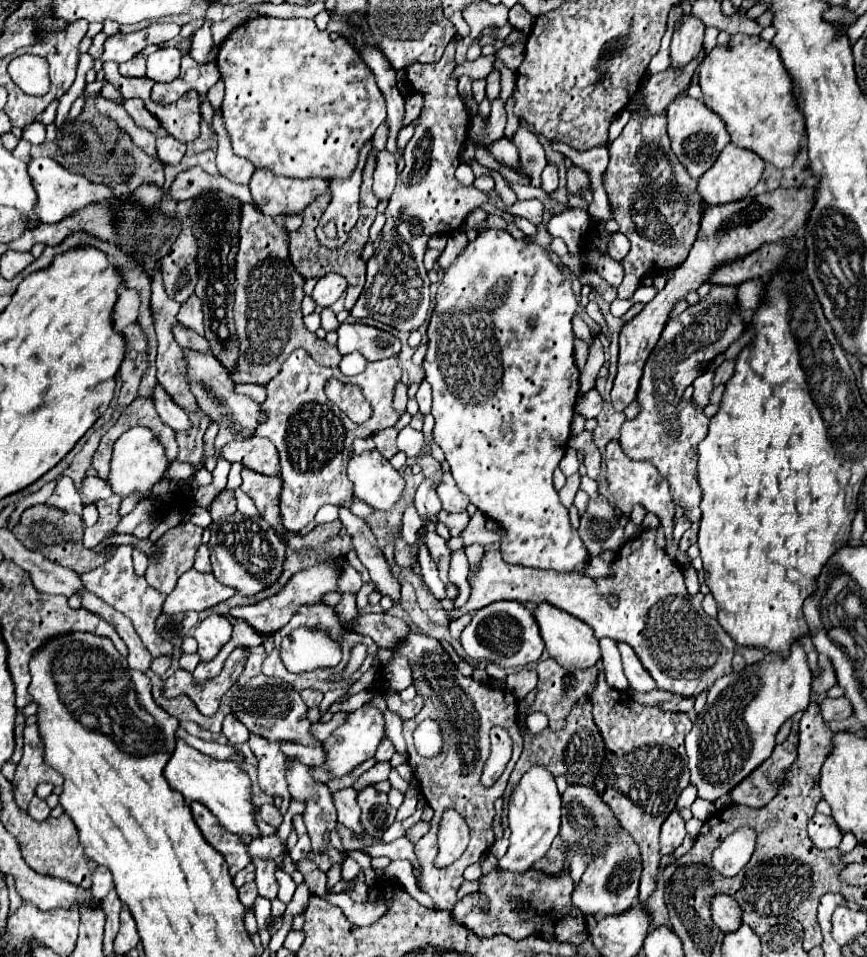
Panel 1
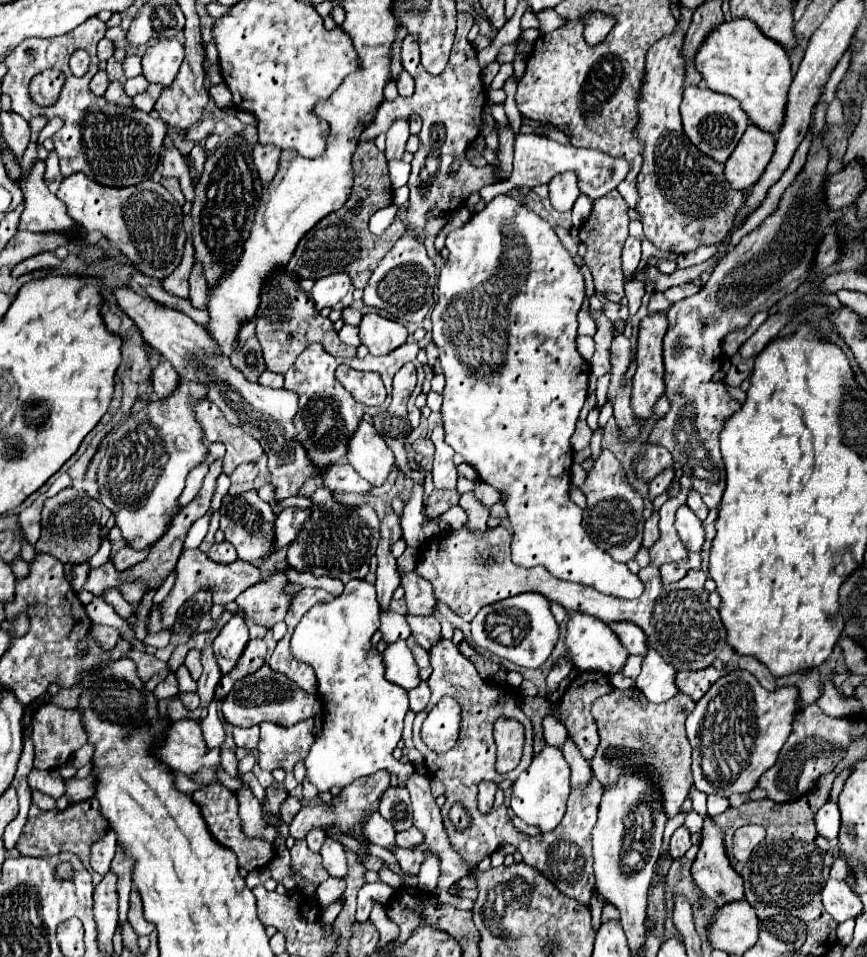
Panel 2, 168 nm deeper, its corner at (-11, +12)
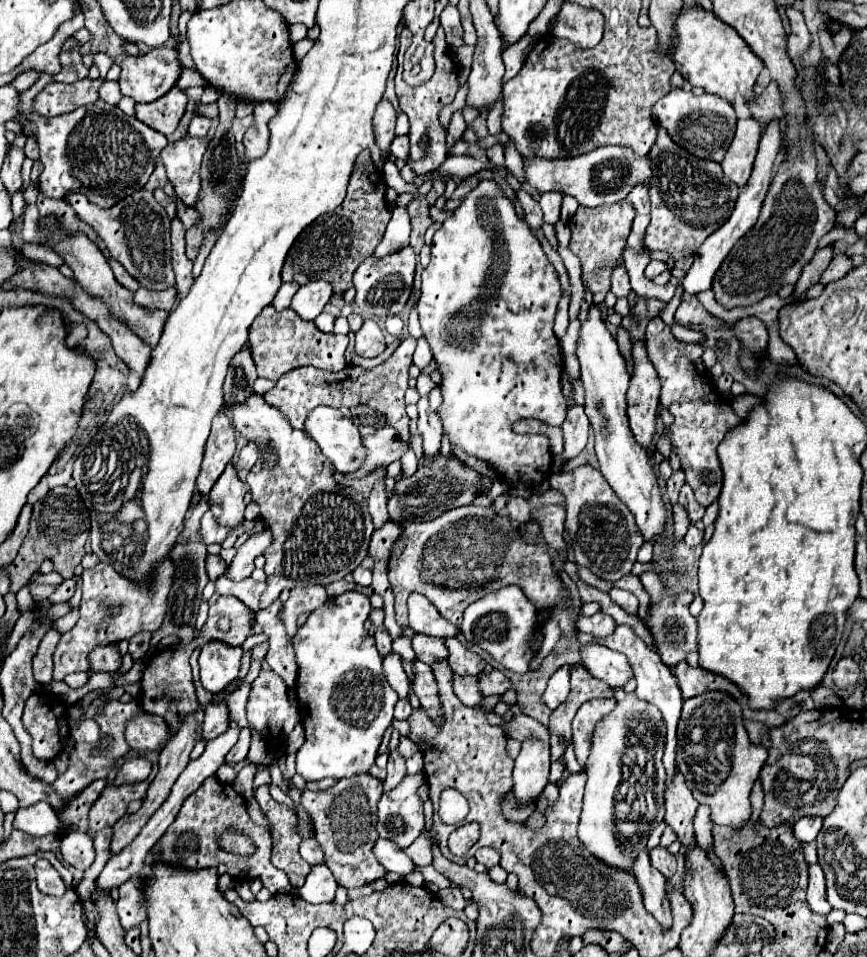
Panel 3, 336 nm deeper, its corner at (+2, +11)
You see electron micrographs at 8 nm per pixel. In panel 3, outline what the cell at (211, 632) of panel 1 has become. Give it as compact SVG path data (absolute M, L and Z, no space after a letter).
M208 641L200 651L200 683L206 691L222 691L240 673L242 649L224 641Z

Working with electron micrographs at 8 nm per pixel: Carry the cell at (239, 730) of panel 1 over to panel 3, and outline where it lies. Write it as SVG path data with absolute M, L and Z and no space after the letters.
M244 727L244 729L240 729L240 737L238 737L236 745L234 745L234 747L230 749L230 753L226 755L226 761L228 761L228 763L238 763L238 761L246 759L248 747L250 747L250 731Z

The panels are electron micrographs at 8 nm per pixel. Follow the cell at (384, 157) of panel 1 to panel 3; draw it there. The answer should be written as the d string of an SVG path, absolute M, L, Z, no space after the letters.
M382 99L374 113L374 135L376 135L376 145L380 151L386 151L390 147L396 135L394 127L396 127L396 111L386 99Z

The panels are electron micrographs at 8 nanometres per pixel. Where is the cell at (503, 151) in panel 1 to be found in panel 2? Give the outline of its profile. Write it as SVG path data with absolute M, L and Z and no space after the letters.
M519 134L515 138L513 174L501 185L491 184L483 187L480 190L480 197L487 204L495 196L507 194L513 188L519 188L519 186L535 188L539 184L549 184L551 178L555 178L555 174L575 172L581 194L589 196L591 200L597 200L597 198L603 198L605 194L609 194L611 190L615 190L619 186L619 182L623 182L623 178L627 178L629 170L631 170L631 162L627 162L627 158L621 158L621 156L609 156L599 150L587 150L587 148L575 148L571 144L559 144L559 142L547 140L537 134Z

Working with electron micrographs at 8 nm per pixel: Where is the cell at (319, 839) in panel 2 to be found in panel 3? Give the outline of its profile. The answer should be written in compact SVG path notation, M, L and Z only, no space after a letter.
M304 839L304 841L300 843L300 855L302 855L302 859L308 861L310 865L324 861L322 849L320 849L320 845L318 845L316 839Z

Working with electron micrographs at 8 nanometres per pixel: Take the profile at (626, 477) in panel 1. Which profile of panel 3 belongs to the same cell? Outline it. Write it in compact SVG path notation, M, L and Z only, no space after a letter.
M690 525L690 527L688 527L688 533L686 533L686 537L684 537L684 543L686 543L688 547L696 547L696 545L702 543L702 537L704 537L704 533L702 533L700 529L696 529L694 525Z

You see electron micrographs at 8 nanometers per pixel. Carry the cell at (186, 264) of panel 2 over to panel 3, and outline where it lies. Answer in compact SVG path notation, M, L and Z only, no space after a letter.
M168 287L164 291L150 291L150 289L138 289L134 293L134 301L138 305L144 305L144 307L150 307L150 309L164 309L164 311L170 311L176 303L176 289L174 287Z

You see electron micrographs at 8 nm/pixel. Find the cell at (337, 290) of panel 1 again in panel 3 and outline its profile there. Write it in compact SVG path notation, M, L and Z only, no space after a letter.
M312 281L312 283L302 285L302 287L296 291L290 307L292 307L302 319L312 321L312 319L316 319L316 317L322 313L324 305L330 301L332 293L334 293L334 291L332 291L330 283L326 283L326 281Z

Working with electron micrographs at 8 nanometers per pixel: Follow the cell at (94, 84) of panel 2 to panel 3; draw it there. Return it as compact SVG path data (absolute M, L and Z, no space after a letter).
M82 79L76 83L48 83L36 97L34 97L34 113L38 115L60 115L62 111L72 111L74 107L94 103L98 99L98 89L102 79Z

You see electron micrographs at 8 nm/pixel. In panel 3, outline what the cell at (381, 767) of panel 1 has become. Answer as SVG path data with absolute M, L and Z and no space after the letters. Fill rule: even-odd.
M368 773L350 779L340 779L334 787L326 791L303 791L301 794L301 804L318 829L316 839L324 849L324 861L334 873L338 885L342 887L360 887L374 879L384 877L386 873L386 869L374 859L372 853L374 839L378 839L376 803L380 795L382 795L382 783ZM338 815L340 823L336 821ZM320 829L324 829L324 833Z

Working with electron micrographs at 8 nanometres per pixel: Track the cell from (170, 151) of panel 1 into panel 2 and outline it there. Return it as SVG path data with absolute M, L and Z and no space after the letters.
M207 118L191 127L191 130L187 132L185 138L187 138L187 140L193 140L193 142L201 142L201 140L206 139L213 130L215 130L215 120Z

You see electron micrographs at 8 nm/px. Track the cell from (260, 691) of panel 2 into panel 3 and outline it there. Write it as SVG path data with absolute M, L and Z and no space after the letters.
M210 701L206 705L206 719L204 719L204 733L202 733L202 737L208 739L208 741L212 741L218 735L226 733L228 725L230 725L228 705L224 701L222 703L212 703Z

